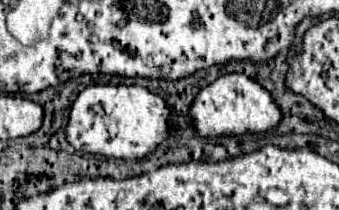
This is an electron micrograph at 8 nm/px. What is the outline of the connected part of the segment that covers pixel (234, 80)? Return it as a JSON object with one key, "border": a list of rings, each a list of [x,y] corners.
{"border":[[[226,74],[220,76],[210,86],[202,88],[190,104],[190,126],[198,136],[240,136],[240,134],[258,134],[276,128],[282,120],[282,110],[274,102],[272,94],[260,86],[256,80],[244,74]]]}

